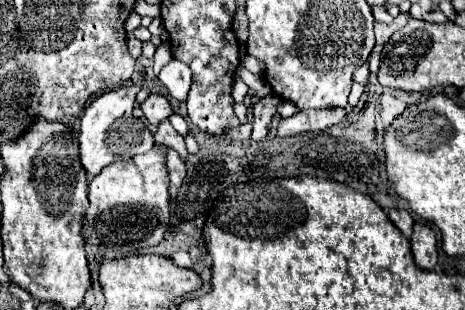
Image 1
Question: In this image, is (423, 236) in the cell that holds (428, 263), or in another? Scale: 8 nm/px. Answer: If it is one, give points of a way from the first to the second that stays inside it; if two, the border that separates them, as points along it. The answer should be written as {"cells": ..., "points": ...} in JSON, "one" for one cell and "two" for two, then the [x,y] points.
{"cells":"one","points":[[424,260],[422,249],[429,244]]}

